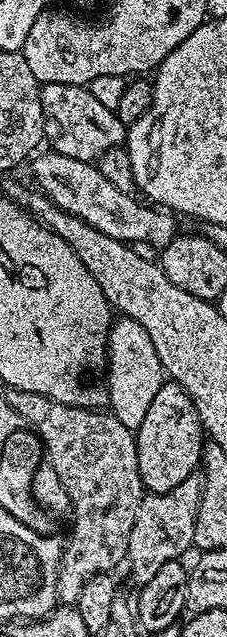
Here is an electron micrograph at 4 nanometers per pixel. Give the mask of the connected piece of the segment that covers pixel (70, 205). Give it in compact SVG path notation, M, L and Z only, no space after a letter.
M52 152L40 154L32 159L33 178L37 181L36 189L51 199L56 206L63 208L66 214L91 224L91 228L99 228L103 236L111 236L126 244L146 242L160 248L171 244L171 240L177 237L178 215L144 201L136 202L133 194L115 188L94 163Z

